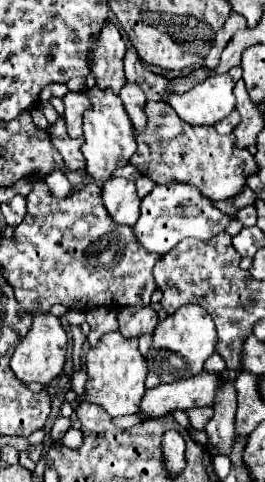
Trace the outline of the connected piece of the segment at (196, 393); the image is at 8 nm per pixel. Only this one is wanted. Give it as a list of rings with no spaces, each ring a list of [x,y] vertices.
[[[200,372],[198,376],[178,380],[172,384],[158,384],[144,392],[138,412],[146,420],[156,420],[174,410],[190,410],[212,406],[214,394],[222,384],[222,374]]]

